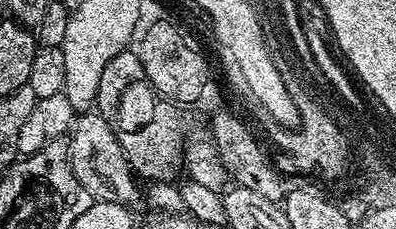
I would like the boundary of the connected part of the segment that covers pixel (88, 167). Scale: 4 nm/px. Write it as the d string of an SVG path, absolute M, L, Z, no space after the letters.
M98 113L80 114L69 132L71 168L92 200L103 205L116 203L119 207L135 207L141 199L140 180L132 171L121 145L116 141L111 125Z

